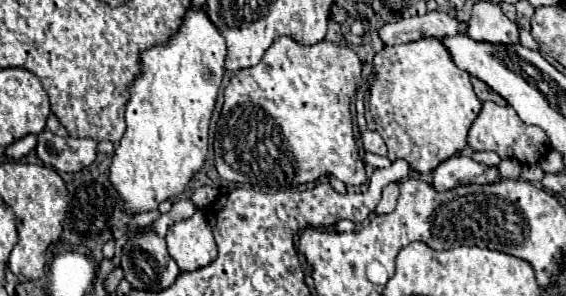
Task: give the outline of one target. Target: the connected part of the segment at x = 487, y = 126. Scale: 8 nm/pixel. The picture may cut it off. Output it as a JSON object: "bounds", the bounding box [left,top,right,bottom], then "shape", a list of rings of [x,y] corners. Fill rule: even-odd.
{"bounds":[467,101,549,165],"shape":[[[493,101],[483,103],[481,113],[477,115],[475,123],[471,125],[467,145],[473,151],[495,151],[501,159],[517,159],[519,163],[527,163],[527,165],[539,163],[549,151],[549,141],[547,141],[547,135],[543,133],[543,129],[523,123],[517,117],[513,107],[509,107],[509,105],[501,107]]]}

